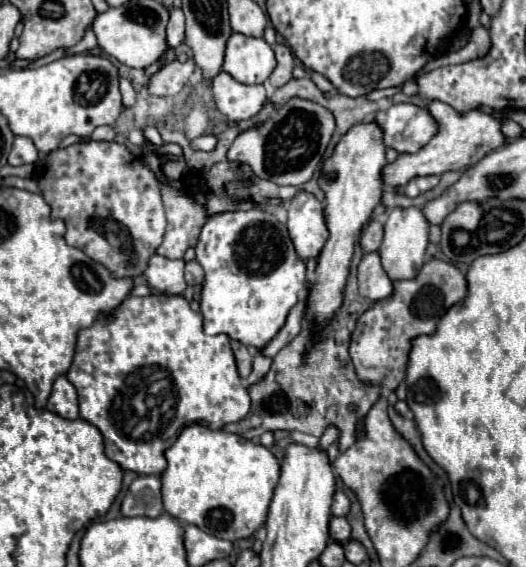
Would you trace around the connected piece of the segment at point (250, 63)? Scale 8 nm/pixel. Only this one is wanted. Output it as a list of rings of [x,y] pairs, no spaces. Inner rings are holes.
[[[233,34],[227,42],[223,70],[241,84],[263,84],[275,70],[275,54],[263,38]]]

